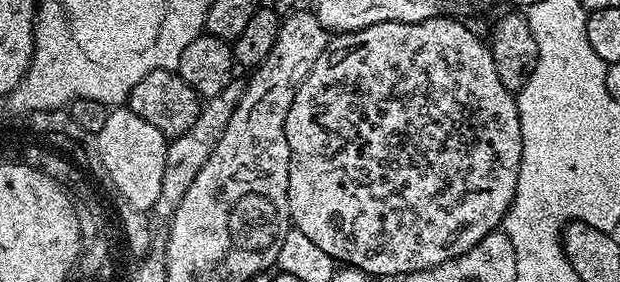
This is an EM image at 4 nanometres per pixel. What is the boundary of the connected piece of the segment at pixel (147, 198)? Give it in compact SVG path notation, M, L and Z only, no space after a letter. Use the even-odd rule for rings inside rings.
M119 105L108 110L105 126L94 136L93 143L104 173L119 190L119 199L124 204L141 212L154 212L157 197L161 197L161 177L165 177L168 142L161 129L149 125L149 121L133 113L130 106Z

